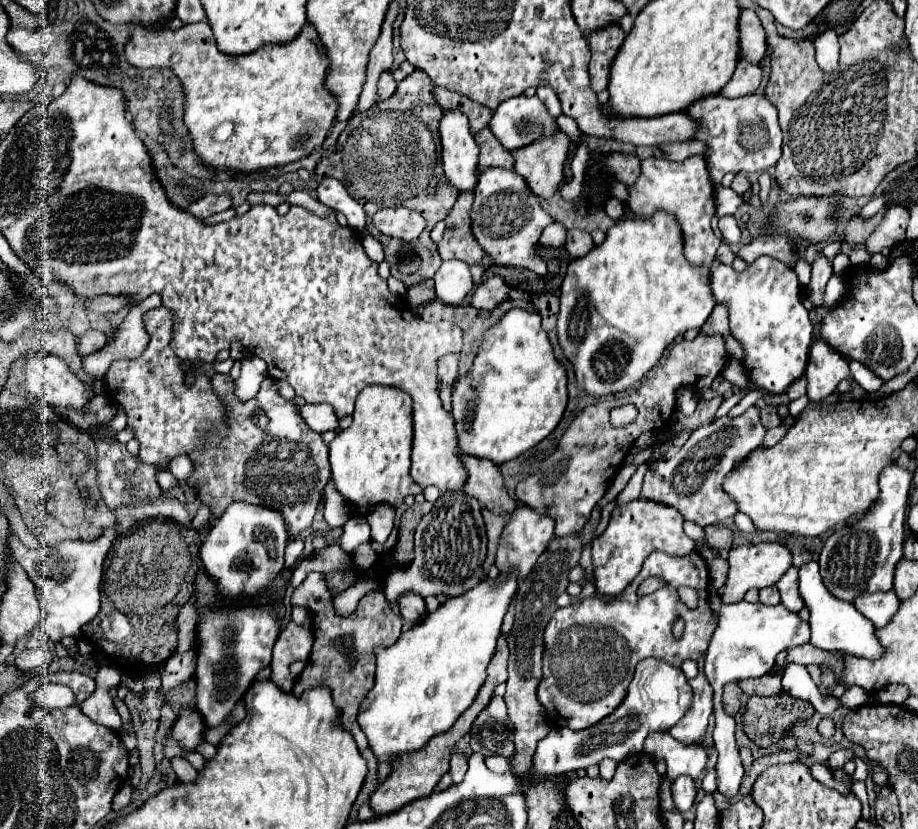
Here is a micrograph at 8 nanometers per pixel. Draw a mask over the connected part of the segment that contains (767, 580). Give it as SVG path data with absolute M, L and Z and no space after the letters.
M759 543L759 545L741 545L731 549L729 553L729 579L725 583L723 601L725 603L737 603L743 601L745 593L749 589L761 589L775 585L785 571L791 567L791 551L781 543Z

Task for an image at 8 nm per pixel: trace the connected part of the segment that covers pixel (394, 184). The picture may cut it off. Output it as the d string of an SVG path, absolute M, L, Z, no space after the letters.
M415 69L413 75L399 83L391 99L377 99L369 111L357 111L339 135L335 151L329 157L323 157L315 167L319 177L335 177L341 181L349 195L363 205L367 219L383 207L407 207L423 215L427 229L423 229L419 241L425 243L417 245L423 259L421 269L413 275L401 275L395 271L393 261L393 275L399 277L405 287L433 277L441 265L437 245L429 239L429 227L445 219L457 199L457 189L451 187L441 167L439 121L441 107L435 105L435 99L431 97L431 81L421 69Z

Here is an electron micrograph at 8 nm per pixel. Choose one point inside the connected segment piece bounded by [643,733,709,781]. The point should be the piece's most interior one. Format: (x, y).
(682, 759)

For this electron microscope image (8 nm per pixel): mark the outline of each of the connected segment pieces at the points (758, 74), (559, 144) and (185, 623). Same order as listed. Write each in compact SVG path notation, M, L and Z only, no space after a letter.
M741 61L735 69L735 75L731 81L721 89L721 95L725 97L743 97L749 93L755 93L763 81L763 67Z
M557 131L553 137L543 137L533 145L513 151L513 171L525 179L537 197L551 199L563 179L567 147L569 139L563 131Z
M194 593L179 611L177 617L178 646L175 651L176 654L182 654L192 647L197 619L196 597L197 595Z

